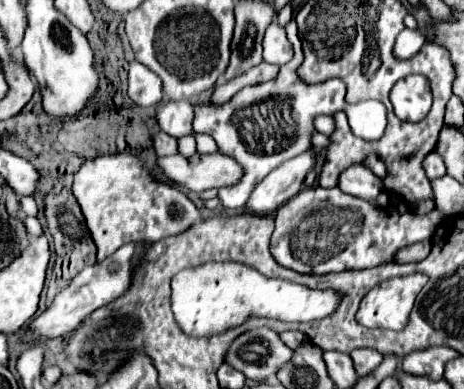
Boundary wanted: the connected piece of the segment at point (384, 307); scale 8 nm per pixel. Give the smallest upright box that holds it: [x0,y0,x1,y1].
[356,273,426,329]

